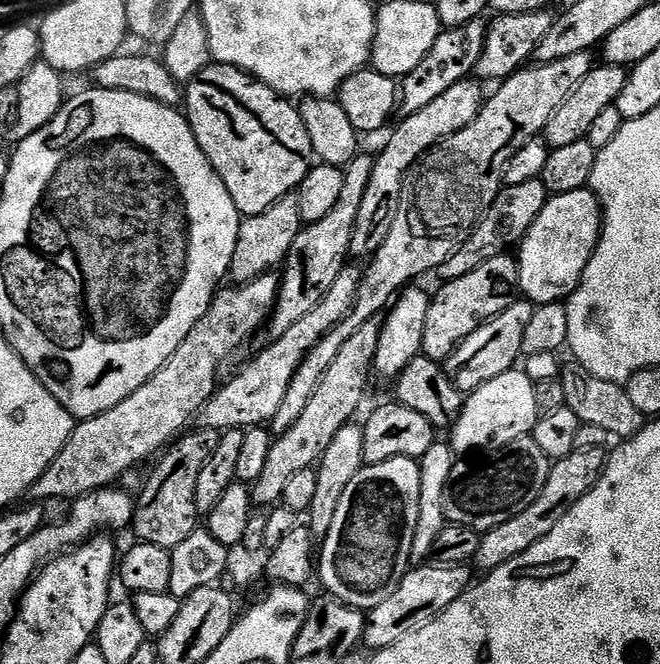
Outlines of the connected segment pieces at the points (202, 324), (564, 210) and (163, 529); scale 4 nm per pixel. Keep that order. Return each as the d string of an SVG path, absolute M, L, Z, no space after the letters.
M276 274L259 276L239 286L221 287L213 296L212 305L206 310L204 317L196 323L194 330L190 330L190 334L186 334L182 346L174 350L172 357L145 384L138 386L138 390L134 390L130 398L118 402L118 406L89 420L81 420L73 427L66 446L58 450L58 458L54 458L54 462L46 466L42 478L38 478L38 482L34 482L28 489L27 499L32 499L29 500L32 502L44 502L40 500L71 502L83 496L89 496L91 492L99 488L113 487L120 477L126 475L132 468L140 468L143 460L150 459L151 461L157 453L167 449L193 423L200 407L216 393L218 387L216 375L219 374L220 367L259 328L261 331L265 327L268 317L272 314L272 307L276 304L278 293L280 293L280 276Z
M579 188L570 194L552 196L546 202L542 214L534 218L534 226L524 235L518 245L518 263L520 265L520 292L523 299L538 304L558 304L567 301L572 291L580 284L582 274L590 262L600 241L600 230L604 227L604 213L600 206L600 199L592 193L591 188Z
M196 426L185 431L155 461L156 469L147 473L144 487L135 497L132 510L130 532L136 535L135 539L139 543L171 550L182 546L190 534L198 531L198 513L194 502L194 494L198 490L198 474L202 471L202 466L206 466L206 458L214 454L219 441L219 432Z

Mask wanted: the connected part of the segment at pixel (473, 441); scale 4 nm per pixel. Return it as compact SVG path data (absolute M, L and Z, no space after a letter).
M514 367L506 374L498 374L498 378L490 378L490 382L467 393L460 417L450 429L453 453L475 454L531 437L536 421L541 417L538 402L534 402L535 389L534 381L519 367Z

